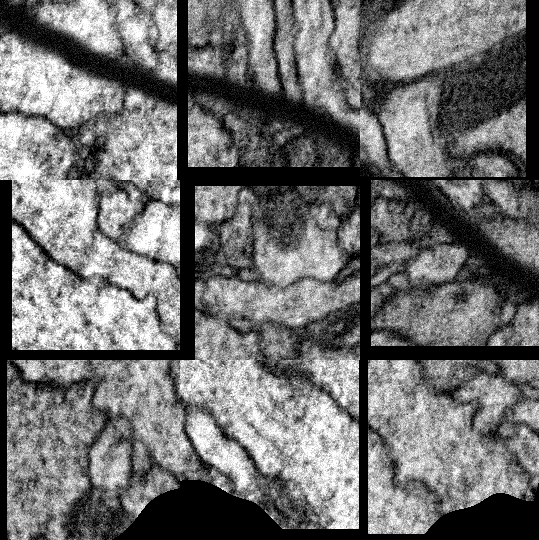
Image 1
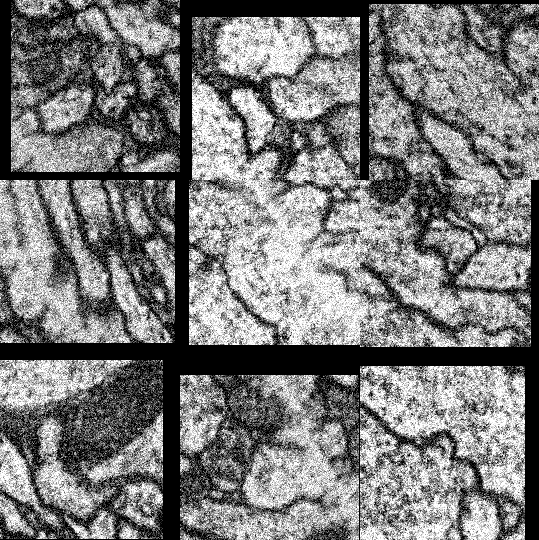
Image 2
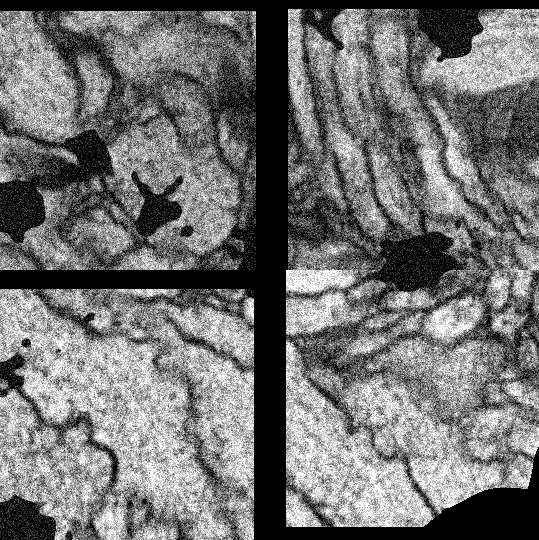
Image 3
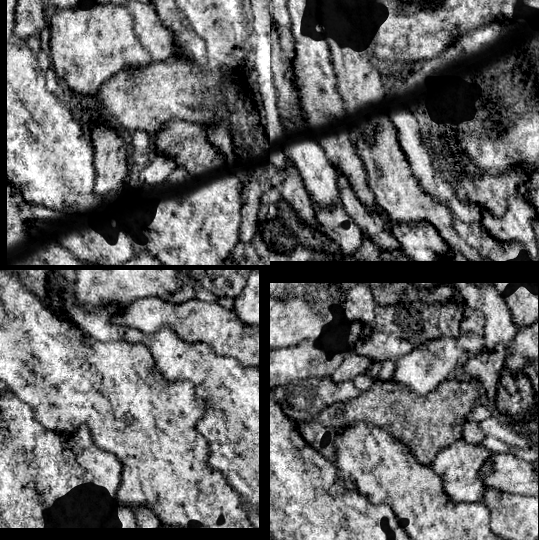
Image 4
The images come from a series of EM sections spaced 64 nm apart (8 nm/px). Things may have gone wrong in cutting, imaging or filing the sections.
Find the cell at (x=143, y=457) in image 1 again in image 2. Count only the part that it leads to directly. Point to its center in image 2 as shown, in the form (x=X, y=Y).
(x=511, y=513)

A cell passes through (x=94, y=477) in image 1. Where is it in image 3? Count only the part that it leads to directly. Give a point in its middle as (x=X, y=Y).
(x=110, y=522)

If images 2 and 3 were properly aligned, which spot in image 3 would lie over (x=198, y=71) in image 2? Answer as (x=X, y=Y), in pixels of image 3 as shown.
(x=45, y=25)

